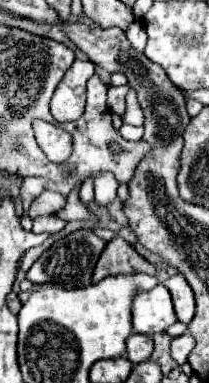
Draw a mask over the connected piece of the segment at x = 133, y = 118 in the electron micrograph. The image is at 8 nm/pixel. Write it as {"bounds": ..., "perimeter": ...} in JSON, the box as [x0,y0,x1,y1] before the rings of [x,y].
{"bounds":[123,90,145,126],"perimeter":[[[129,90],[127,92],[127,108],[125,108],[123,122],[133,124],[133,126],[143,126],[143,120],[145,120],[145,116],[143,116],[143,110],[141,110],[141,106],[137,102],[137,92]]]}

